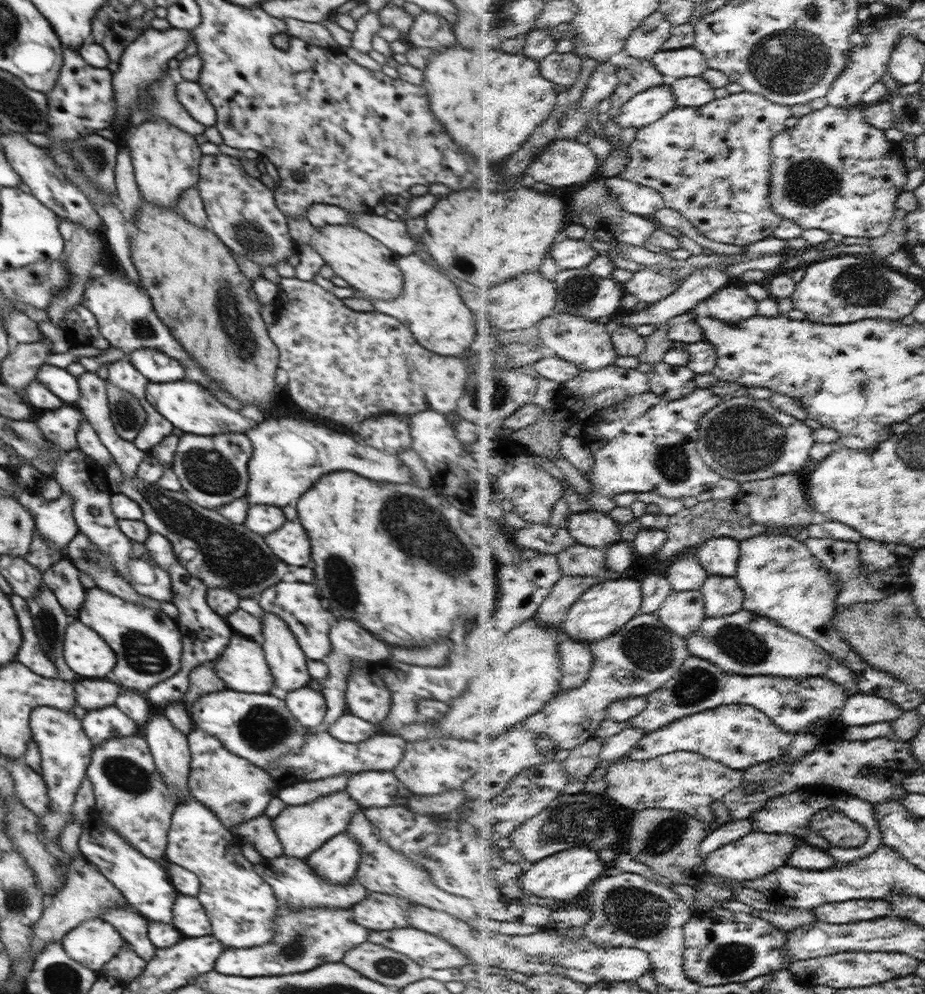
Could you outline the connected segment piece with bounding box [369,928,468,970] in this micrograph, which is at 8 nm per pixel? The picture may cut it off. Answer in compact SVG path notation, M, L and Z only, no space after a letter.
M414 928L370 932L369 942L406 954L421 967L434 970L460 968L468 964L466 956L458 948L450 946L448 941Z

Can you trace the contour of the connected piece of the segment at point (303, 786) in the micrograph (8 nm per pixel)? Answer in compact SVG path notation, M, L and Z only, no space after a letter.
M351 772L332 776L322 780L310 782L294 782L287 786L279 787L276 796L280 797L287 805L301 805L307 802L314 802L326 794L345 790L348 779L352 776Z

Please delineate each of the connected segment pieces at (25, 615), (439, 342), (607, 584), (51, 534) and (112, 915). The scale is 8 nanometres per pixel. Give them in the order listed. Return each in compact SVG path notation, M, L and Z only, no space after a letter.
M12 594L10 596L12 600L12 608L16 610L18 614L18 622L20 622L20 628L22 628L22 636L24 636L24 642L20 646L20 652L18 652L18 662L22 662L24 666L28 666L30 670L33 670L36 674L44 676L44 678L56 678L58 670L56 666L52 664L50 658L46 658L46 654L42 652L40 644L38 644L38 636L34 632L34 626L32 626L32 616L28 612L28 604L24 598Z
M416 253L400 256L397 260L403 272L402 292L392 300L378 301L371 298L374 310L397 318L410 330L416 342L444 357L463 356L466 351L479 343L478 316L465 305L460 288L450 282L433 262L426 262Z
M613 578L594 585L581 600L574 604L567 621L562 626L566 636L581 639L582 642L595 643L614 636L631 620L640 615L645 602L643 582Z
M24 490L17 501L32 512L36 531L59 551L66 550L67 544L80 531L73 517L72 498L68 498L68 494L63 493L57 500L46 501L30 490Z
M116 908L106 910L102 919L108 922L126 940L133 952L140 958L150 962L155 955L157 948L150 943L148 937L148 926L150 922L131 908Z

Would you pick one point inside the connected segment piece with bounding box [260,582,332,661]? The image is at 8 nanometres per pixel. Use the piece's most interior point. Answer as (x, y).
(296, 602)

